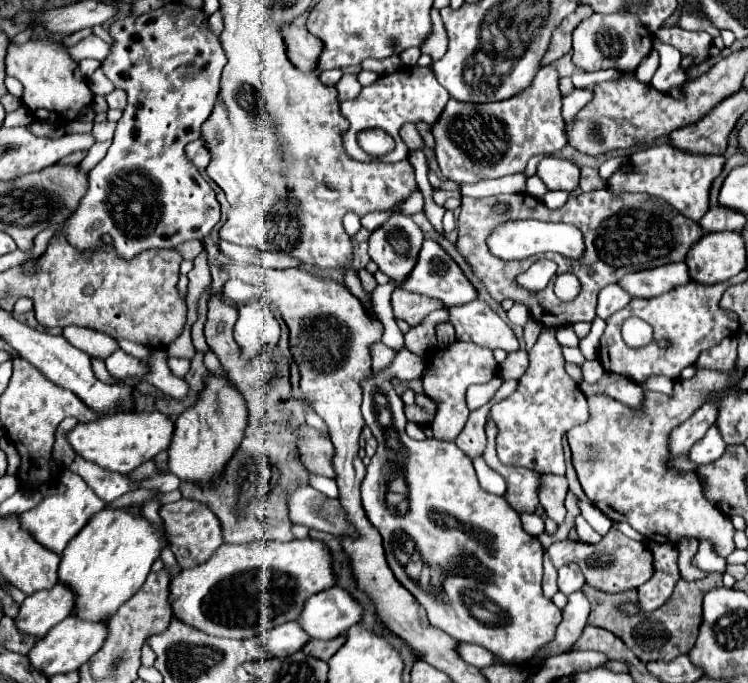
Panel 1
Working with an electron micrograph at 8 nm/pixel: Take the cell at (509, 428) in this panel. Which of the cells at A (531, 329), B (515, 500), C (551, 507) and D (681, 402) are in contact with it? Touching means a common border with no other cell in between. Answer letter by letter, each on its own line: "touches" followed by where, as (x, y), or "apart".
A: touches (536, 339)
B: touches (499, 458)
C: touches (552, 474)
D: touches (584, 421)

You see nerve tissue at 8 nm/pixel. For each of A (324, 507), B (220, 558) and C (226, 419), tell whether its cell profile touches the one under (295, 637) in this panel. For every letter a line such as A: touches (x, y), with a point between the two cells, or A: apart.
A: apart
B: touches (279, 625)
C: apart

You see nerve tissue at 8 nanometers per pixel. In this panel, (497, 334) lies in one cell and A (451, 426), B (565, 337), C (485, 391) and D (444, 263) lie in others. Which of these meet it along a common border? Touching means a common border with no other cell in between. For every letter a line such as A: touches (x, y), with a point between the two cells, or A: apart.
A: touches (475, 344)
B: apart
C: apart
D: touches (462, 303)

